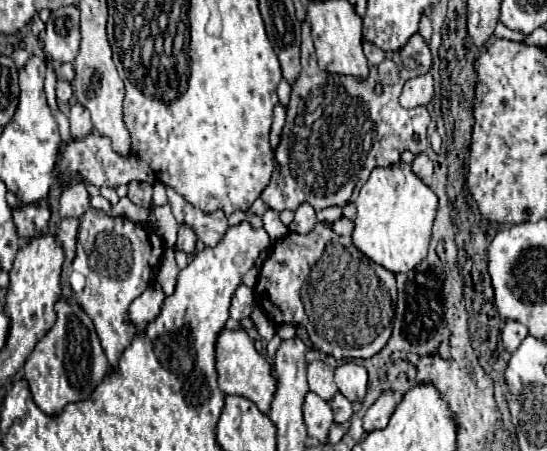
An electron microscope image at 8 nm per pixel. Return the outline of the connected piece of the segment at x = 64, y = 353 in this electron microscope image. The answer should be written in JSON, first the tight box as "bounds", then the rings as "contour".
{"bounds":[23,299,109,415],"contour":[[[59,299],[55,313],[57,319],[51,331],[47,331],[47,335],[35,345],[33,353],[23,365],[23,377],[29,381],[33,399],[47,415],[57,415],[67,403],[87,399],[109,371],[109,363],[95,333],[93,321],[87,317],[81,305]]]}

